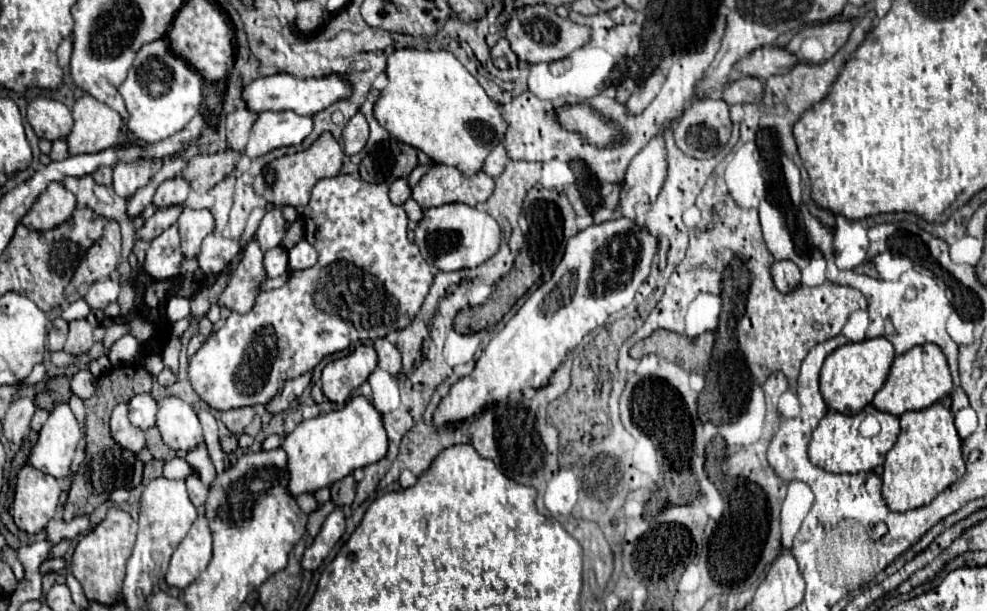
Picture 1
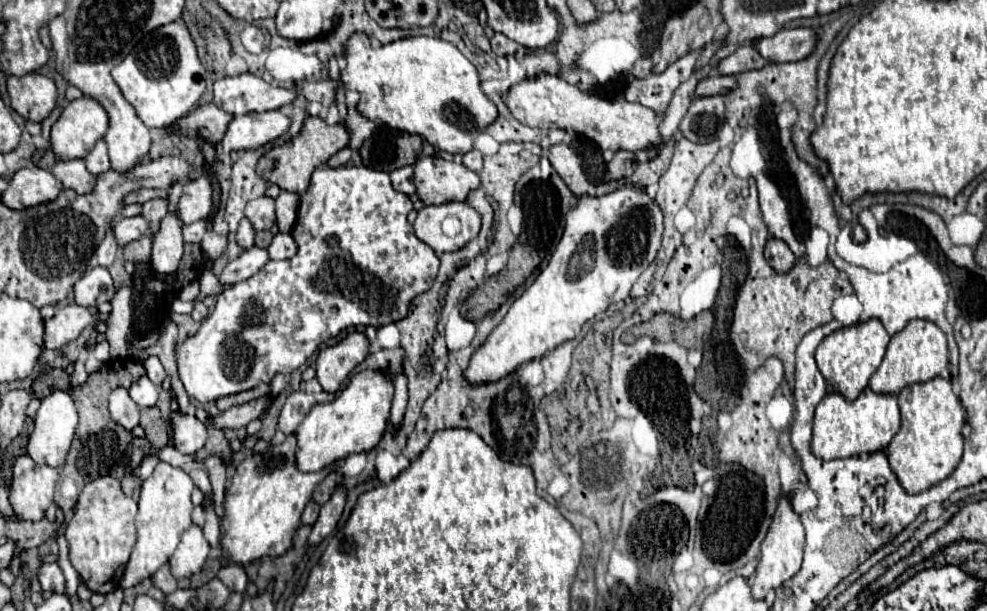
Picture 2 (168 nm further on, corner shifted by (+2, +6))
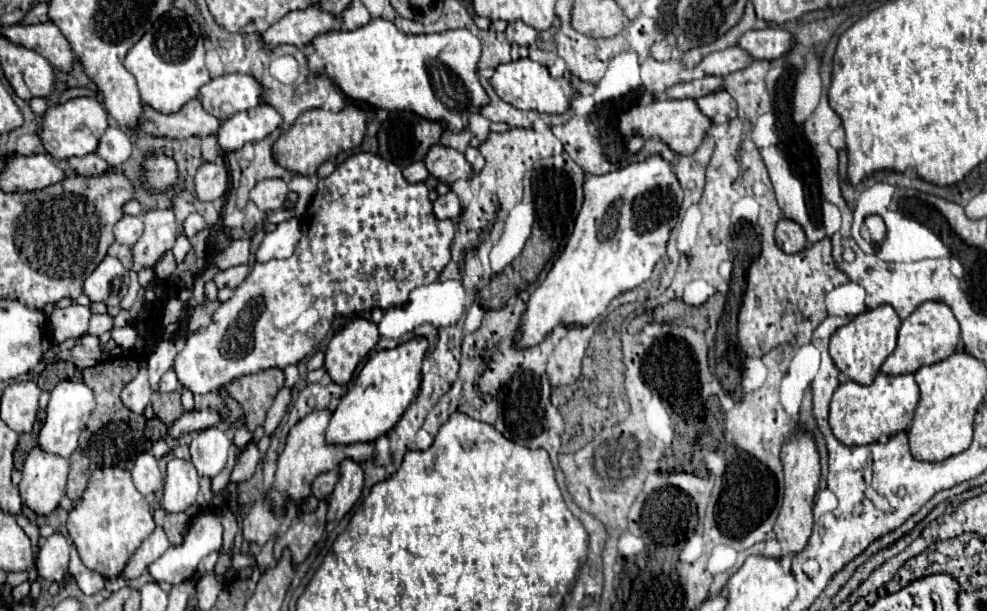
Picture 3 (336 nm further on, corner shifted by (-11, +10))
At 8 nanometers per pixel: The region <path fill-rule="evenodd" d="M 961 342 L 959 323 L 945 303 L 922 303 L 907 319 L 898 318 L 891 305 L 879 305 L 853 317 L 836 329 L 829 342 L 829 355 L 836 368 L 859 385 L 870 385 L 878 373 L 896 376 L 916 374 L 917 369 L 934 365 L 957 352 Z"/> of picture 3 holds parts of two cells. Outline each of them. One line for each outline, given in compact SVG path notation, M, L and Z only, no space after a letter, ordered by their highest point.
M927 301L907 319L901 320L896 348L882 364L881 373L890 376L916 374L920 367L934 365L956 353L959 342L961 342L961 330L950 307L945 303Z
M879 305L853 317L845 325L836 329L829 342L829 355L836 368L859 385L870 385L881 372L882 364L896 348L901 319L891 305Z

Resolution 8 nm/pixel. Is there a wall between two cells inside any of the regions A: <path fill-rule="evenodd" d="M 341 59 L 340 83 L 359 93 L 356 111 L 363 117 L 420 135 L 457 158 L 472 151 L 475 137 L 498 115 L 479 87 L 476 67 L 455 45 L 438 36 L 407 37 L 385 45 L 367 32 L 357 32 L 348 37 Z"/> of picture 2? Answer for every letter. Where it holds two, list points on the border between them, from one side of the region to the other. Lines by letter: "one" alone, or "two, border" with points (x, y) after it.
A: one

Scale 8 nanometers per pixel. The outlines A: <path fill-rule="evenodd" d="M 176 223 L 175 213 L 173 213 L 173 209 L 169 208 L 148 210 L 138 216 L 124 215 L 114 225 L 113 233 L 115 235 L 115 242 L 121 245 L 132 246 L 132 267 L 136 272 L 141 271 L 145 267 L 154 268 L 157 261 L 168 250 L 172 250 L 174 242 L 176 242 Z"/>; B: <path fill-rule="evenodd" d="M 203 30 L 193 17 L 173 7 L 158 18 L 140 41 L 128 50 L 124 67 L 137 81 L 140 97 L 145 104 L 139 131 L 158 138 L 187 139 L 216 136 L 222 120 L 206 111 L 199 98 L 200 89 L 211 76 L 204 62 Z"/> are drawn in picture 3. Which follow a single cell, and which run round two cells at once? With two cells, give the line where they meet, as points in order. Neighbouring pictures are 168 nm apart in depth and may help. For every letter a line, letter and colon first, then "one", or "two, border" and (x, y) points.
A: two, border (142, 215), (143, 232), (132, 246)
B: two, border (198, 98), (193, 98), (176, 112), (169, 113), (160, 112), (148, 104), (145, 105)

